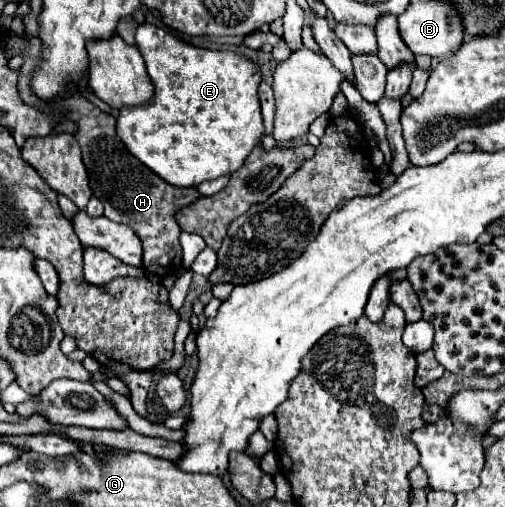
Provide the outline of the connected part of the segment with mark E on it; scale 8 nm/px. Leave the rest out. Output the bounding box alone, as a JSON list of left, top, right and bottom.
[116,24,264,188]

